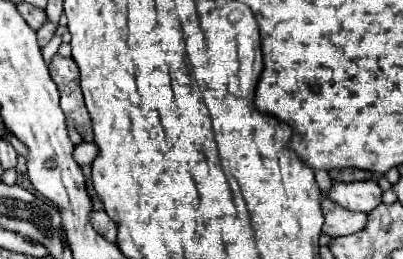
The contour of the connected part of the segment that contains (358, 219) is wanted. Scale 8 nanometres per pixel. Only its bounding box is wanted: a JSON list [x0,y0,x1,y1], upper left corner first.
[321,198,367,238]

